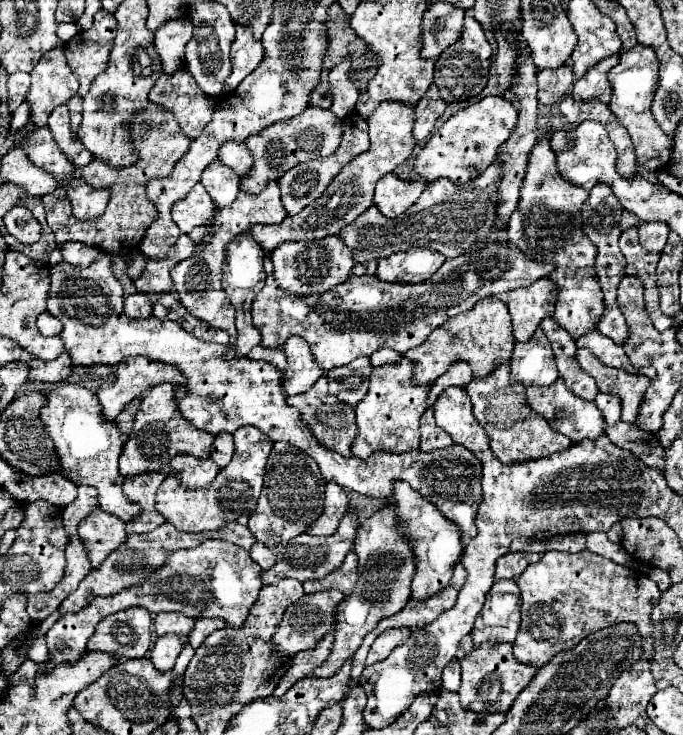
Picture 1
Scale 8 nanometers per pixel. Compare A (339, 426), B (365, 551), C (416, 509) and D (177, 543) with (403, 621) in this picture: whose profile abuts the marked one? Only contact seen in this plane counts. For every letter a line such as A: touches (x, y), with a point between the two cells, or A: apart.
A: apart
B: touches (377, 624)
C: touches (440, 589)
D: apart

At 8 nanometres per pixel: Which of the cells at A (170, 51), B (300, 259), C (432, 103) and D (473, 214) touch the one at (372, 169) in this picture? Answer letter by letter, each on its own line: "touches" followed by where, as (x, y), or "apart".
A: apart
B: touches (302, 240)
C: touches (412, 126)
D: touches (353, 220)

